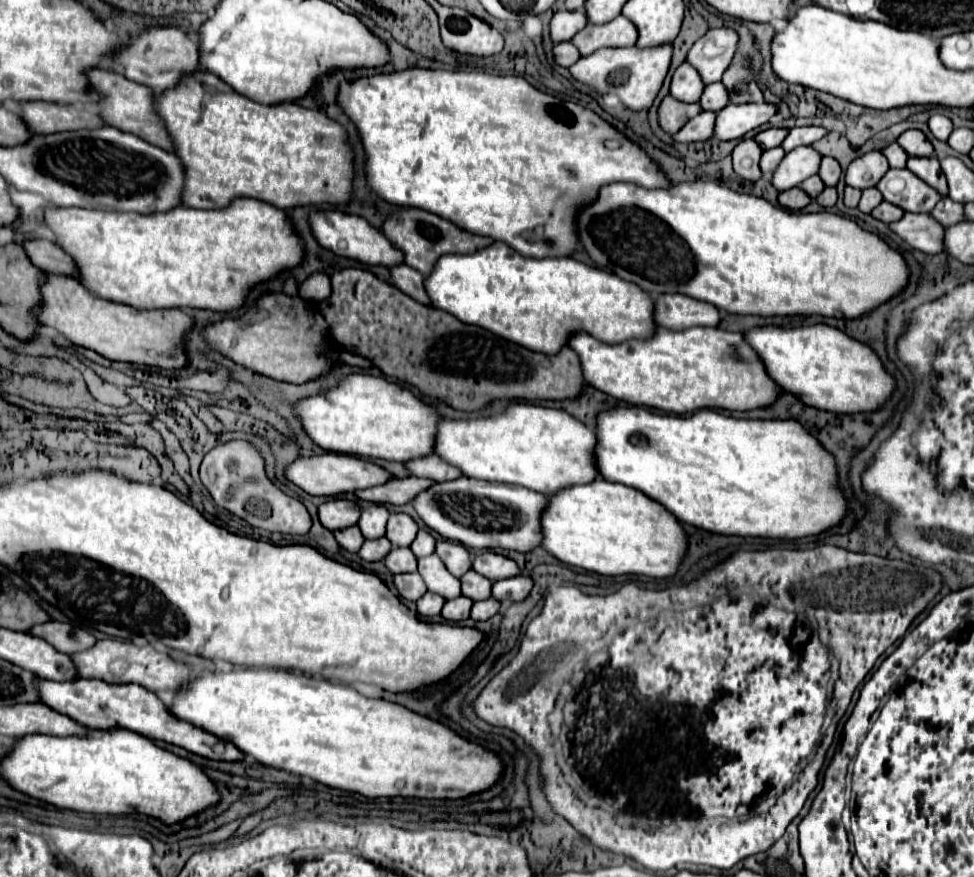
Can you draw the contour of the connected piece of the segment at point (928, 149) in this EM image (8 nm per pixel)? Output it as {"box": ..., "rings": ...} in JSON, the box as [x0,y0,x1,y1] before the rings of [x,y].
{"box":[898,131,934,157],"rings":[[[904,131],[900,137],[898,137],[898,145],[908,153],[908,155],[914,155],[914,157],[930,157],[934,155],[934,149],[932,149],[932,143],[926,139],[926,135],[922,131]]]}

